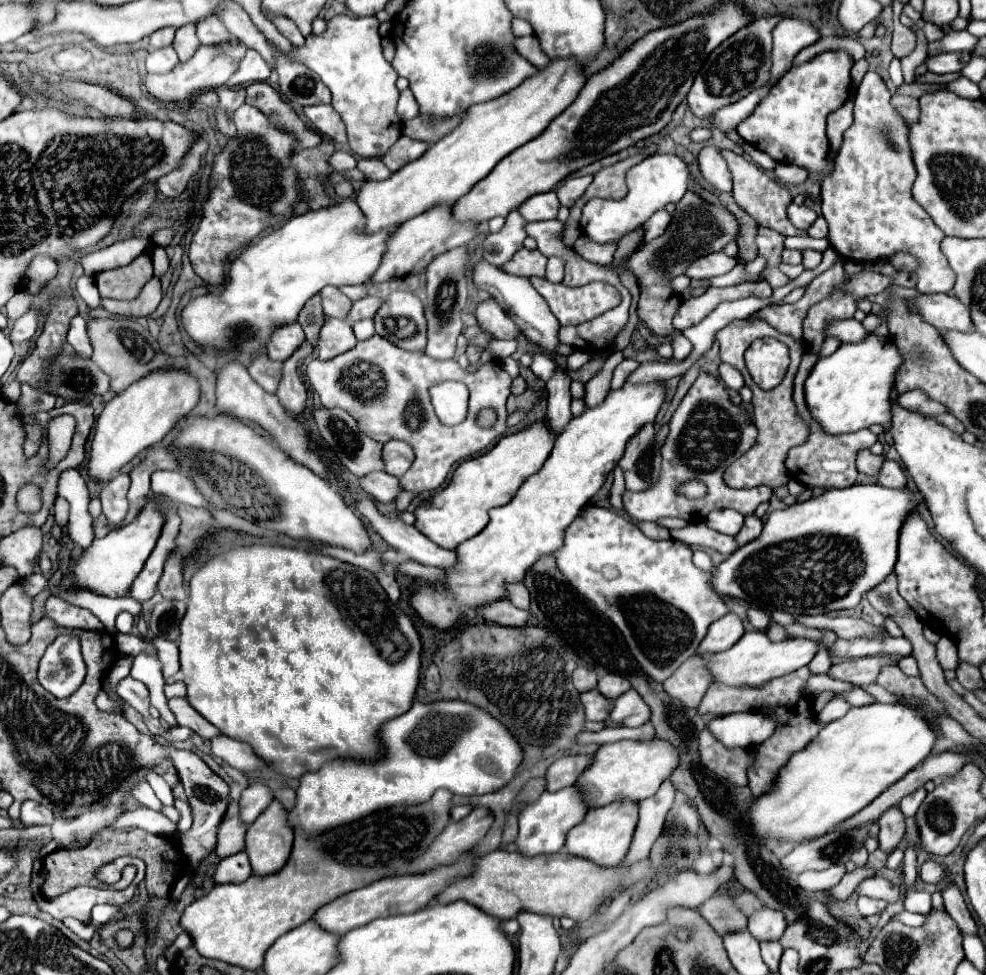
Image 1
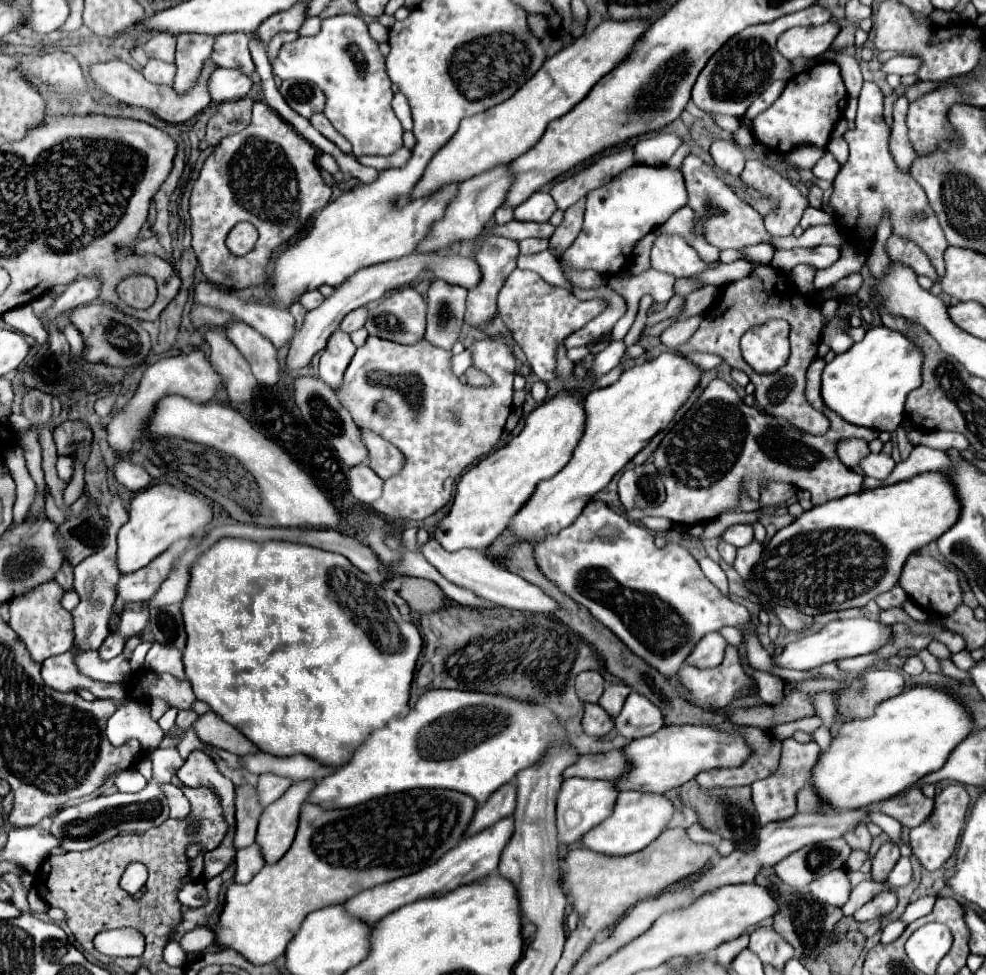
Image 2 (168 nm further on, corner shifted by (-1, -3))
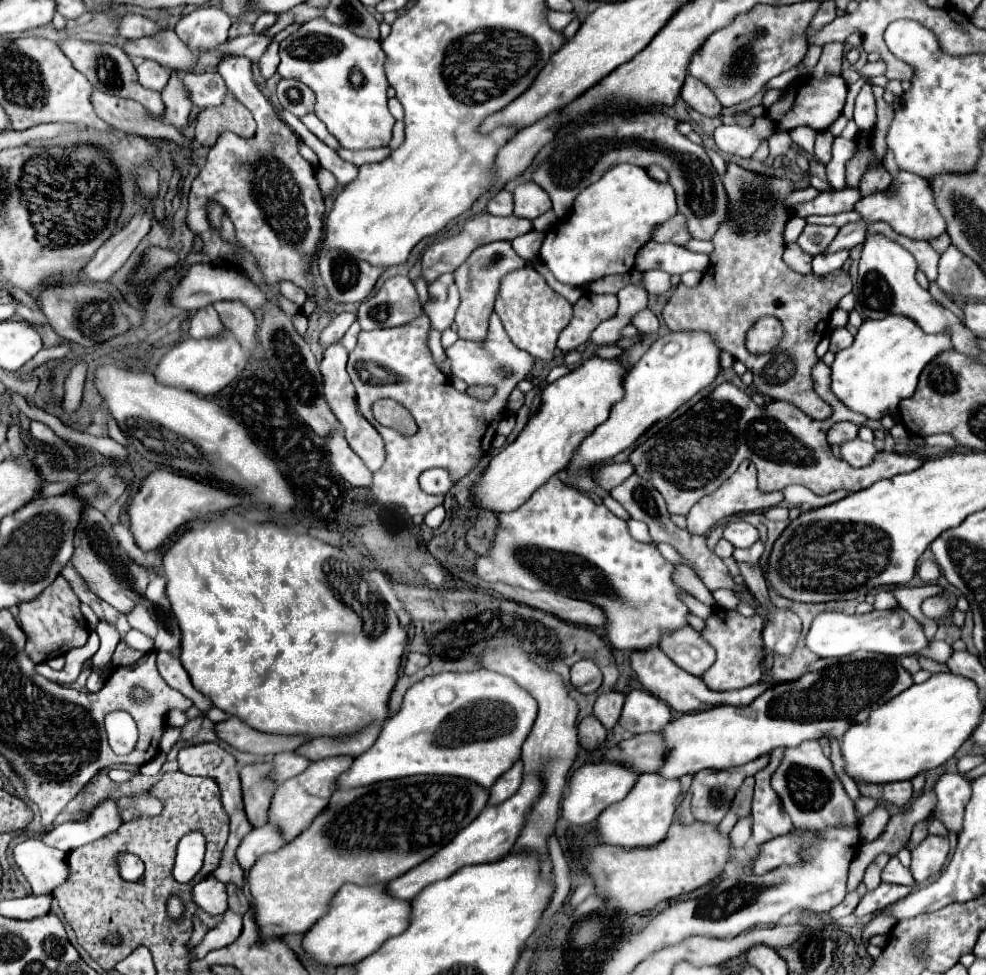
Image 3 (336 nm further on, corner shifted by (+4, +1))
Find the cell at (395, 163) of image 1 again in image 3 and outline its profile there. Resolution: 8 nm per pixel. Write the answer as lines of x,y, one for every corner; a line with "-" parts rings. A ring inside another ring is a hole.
377,147
377,149
361,149
361,151
351,151
351,149
339,149
337,151
341,155
341,159
351,161
355,165
365,165
365,163
379,163
385,159
385,155
389,157
391,149
389,147

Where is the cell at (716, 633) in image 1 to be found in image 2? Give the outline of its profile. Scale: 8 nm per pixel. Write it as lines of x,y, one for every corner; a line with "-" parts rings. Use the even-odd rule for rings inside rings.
708,633
696,643
694,651
690,653
690,657
686,657
684,665
694,665
698,669
716,667
724,659
724,649
726,649
726,639
720,633

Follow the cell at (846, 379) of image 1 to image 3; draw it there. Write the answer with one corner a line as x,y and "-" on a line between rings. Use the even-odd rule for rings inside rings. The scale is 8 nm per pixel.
889,315
879,321
867,319
859,327
855,335
855,343
835,355
835,361
831,365
831,391
845,407
849,407
855,413
863,413
869,419
881,419
885,415
895,415
899,401
913,395
923,367
945,349
951,349
951,341
947,333
927,335
921,331
921,327
917,327
917,323
913,323
911,319
905,319
903,315

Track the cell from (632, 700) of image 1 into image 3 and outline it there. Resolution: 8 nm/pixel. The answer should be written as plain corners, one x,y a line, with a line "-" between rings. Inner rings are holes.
631,691
625,697
625,705
619,717
619,725
629,733
651,733
661,731
665,723
671,719
671,709
661,701
655,699
647,691

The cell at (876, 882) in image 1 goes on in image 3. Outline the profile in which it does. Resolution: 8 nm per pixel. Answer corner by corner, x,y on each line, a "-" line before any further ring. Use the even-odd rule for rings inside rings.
857,891
847,893
847,897
845,897
837,907
833,907
833,909
829,911
829,915
837,921
837,919
841,919
841,917
845,917
845,915
853,913
853,909
855,909
855,907
857,907
857,903
859,903
859,899
861,899
861,895
859,895

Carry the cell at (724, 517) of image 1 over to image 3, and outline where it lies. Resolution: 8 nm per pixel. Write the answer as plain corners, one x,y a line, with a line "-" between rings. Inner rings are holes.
731,521
725,527
723,537
737,549
747,549
759,539
757,529
751,523
747,523
747,521

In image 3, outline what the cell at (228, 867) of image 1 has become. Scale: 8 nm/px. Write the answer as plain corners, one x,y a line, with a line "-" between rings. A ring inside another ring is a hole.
263,825
243,837
243,841
237,849
237,861
243,871
249,871
261,855
277,851
277,849
281,849
281,845
285,845
285,841
275,831
275,827

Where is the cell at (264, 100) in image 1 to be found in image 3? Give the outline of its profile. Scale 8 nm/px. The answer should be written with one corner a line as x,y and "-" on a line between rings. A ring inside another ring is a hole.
227,93
219,107
203,109
197,117
195,139
201,145
211,147
223,131
233,131
237,135
253,135
255,119
249,109
245,109
233,93

